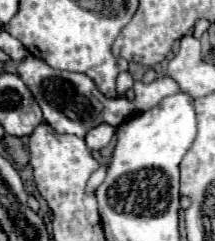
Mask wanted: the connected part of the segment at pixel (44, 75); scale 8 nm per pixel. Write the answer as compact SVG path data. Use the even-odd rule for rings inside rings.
M33 55L25 57L19 65L17 65L17 75L23 79L23 83L27 85L27 89L33 93L35 101L39 103L45 121L59 133L71 133L77 137L85 137L93 127L107 123L111 127L119 127L127 117L131 117L137 111L147 111L151 107L155 107L163 97L173 95L179 91L179 85L169 79L169 77L161 77L155 79L153 83L145 85L143 81L135 81L135 99L107 99L103 97L97 87L93 85L93 81L83 75L83 73L71 73L71 71L59 71L49 67L43 59L37 59Z

